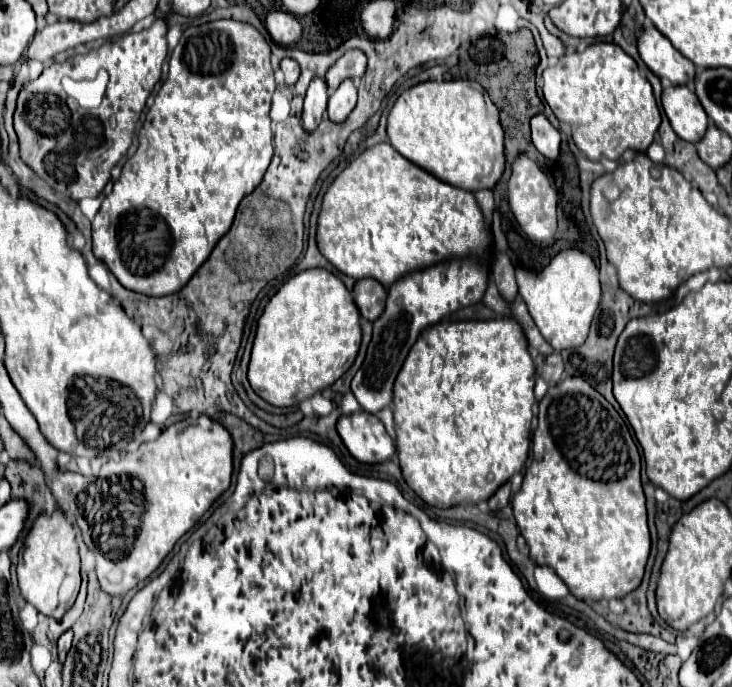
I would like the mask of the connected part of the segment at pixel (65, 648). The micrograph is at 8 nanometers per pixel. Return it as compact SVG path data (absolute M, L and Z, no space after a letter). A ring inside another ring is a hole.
M66 631L58 639L58 659L60 659L60 663L64 663L66 653L70 651L70 647L72 647L72 631Z

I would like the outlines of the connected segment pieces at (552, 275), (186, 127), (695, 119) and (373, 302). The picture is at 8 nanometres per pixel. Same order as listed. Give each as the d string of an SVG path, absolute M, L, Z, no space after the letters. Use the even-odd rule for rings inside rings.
M564 249L542 271L533 272L517 266L515 276L520 295L526 301L536 327L554 351L580 347L588 337L592 319L602 299L598 267L592 257L580 249Z
M222 19L222 21L212 21L200 27L190 27L182 33L176 49L170 55L170 71L168 79L162 83L160 91L156 93L154 105L146 113L144 127L138 133L138 151L132 159L122 169L120 179L114 183L114 189L110 195L104 197L102 207L100 207L100 217L92 225L92 239L96 241L96 259L108 265L108 269L114 273L114 277L130 291L144 293L150 297L162 297L170 295L174 291L180 291L190 277L198 271L198 267L208 259L210 251L218 243L218 239L230 229L238 203L242 201L244 195L252 193L256 185L262 181L270 159L272 159L272 129L270 129L270 99L274 93L274 71L270 65L270 47L264 41L264 37L254 29L252 25L234 21L234 19Z
M686 85L666 87L662 93L662 107L680 139L688 143L702 141L708 129L708 117L702 105L698 105L698 97Z
M372 279L358 281L354 291L356 291L356 305L360 309L360 315L368 321L376 321L384 313L388 291L378 281Z

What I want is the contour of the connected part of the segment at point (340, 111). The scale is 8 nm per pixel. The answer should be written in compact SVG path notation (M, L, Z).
M344 81L336 91L328 97L328 119L332 123L346 121L348 113L356 107L356 87L352 81Z

